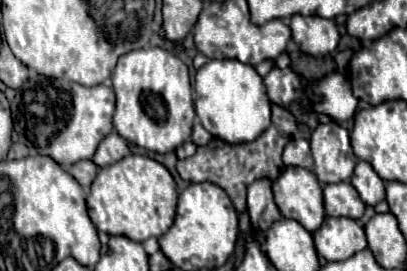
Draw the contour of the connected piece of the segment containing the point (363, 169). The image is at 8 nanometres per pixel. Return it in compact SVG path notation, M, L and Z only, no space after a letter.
M357 162L355 172L351 176L351 184L357 188L363 202L369 206L375 206L385 198L385 182L379 178L373 166L369 166L369 162Z

